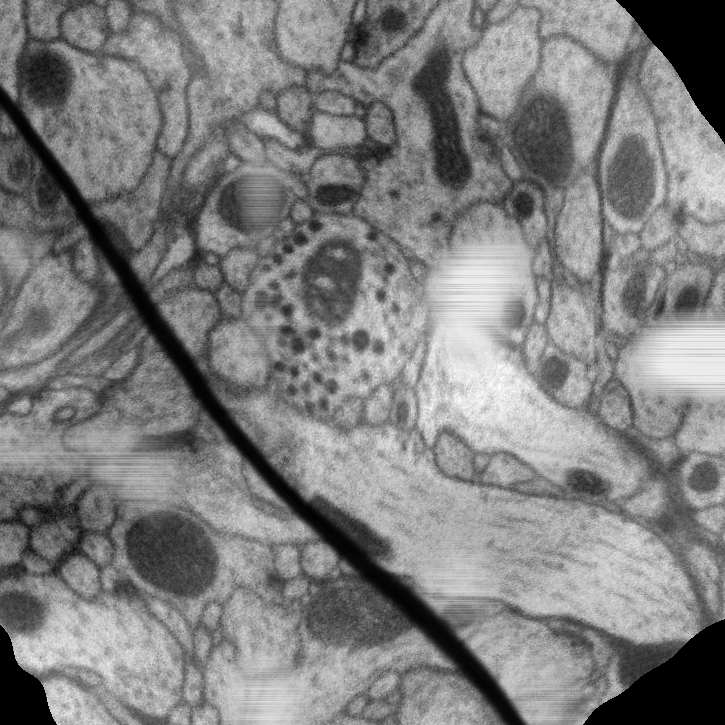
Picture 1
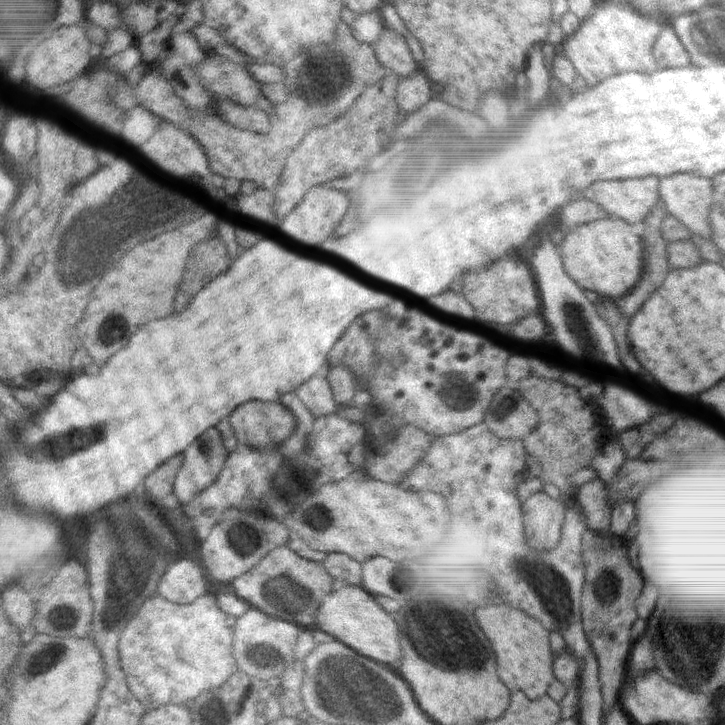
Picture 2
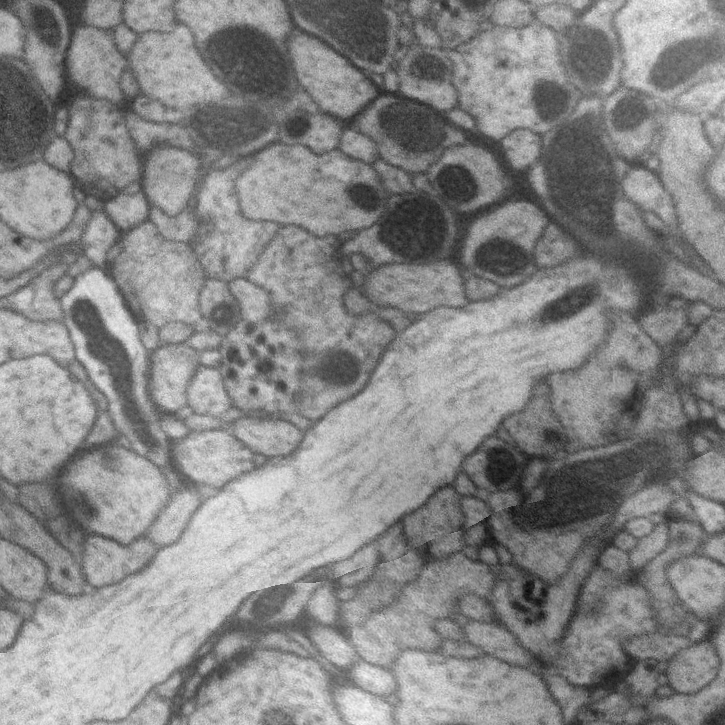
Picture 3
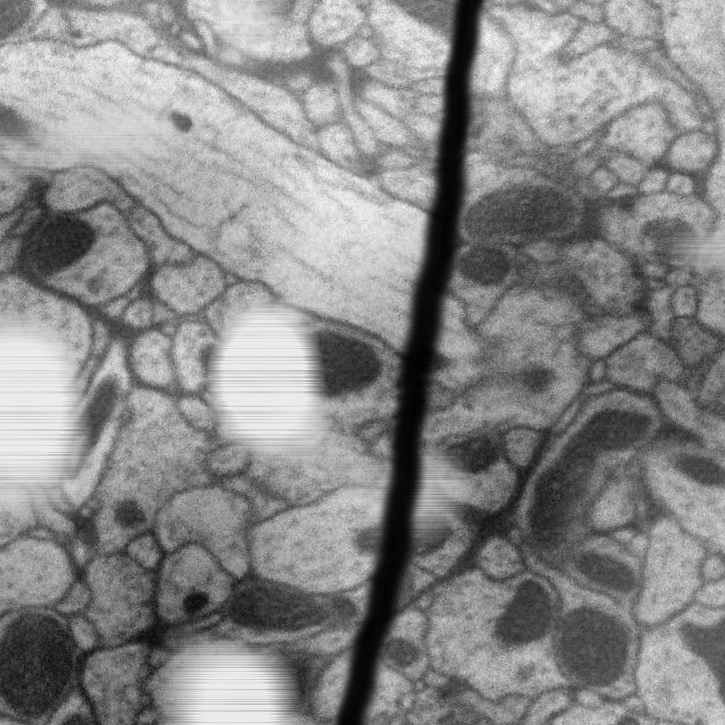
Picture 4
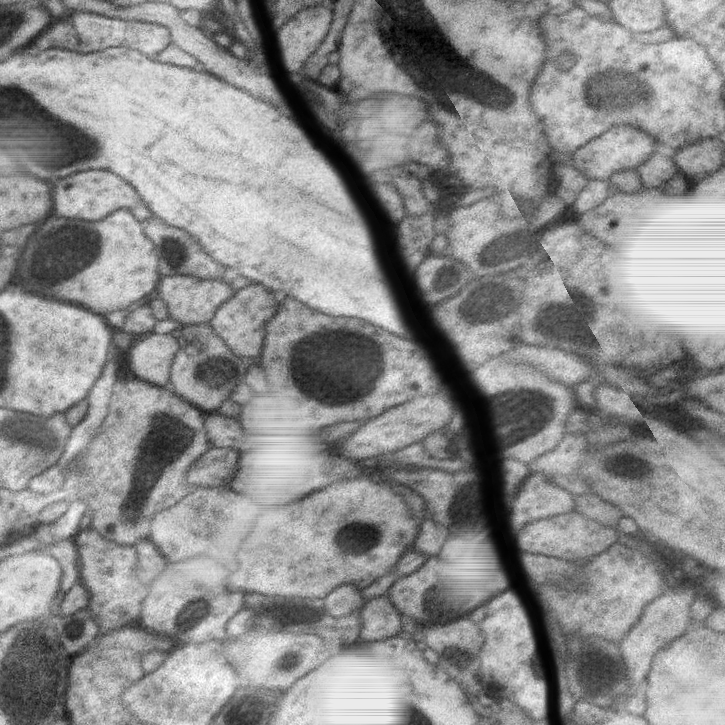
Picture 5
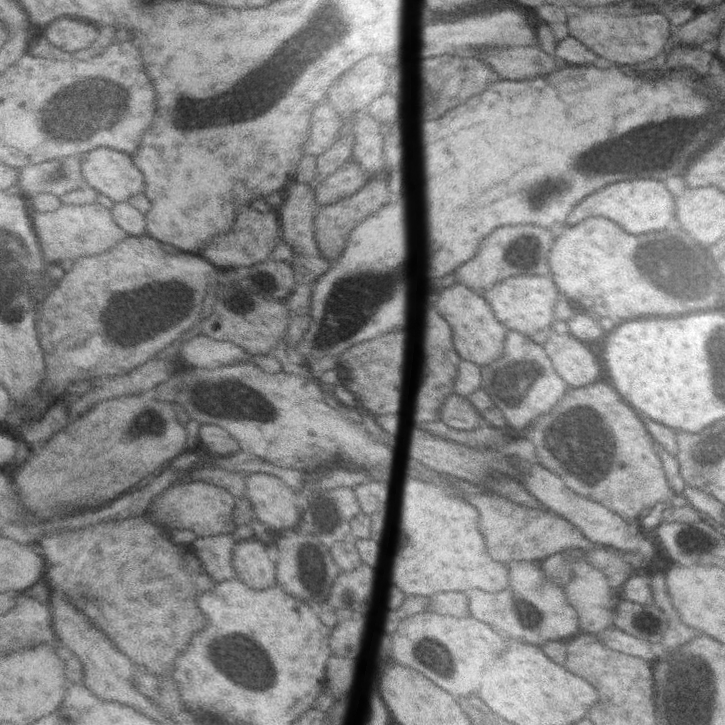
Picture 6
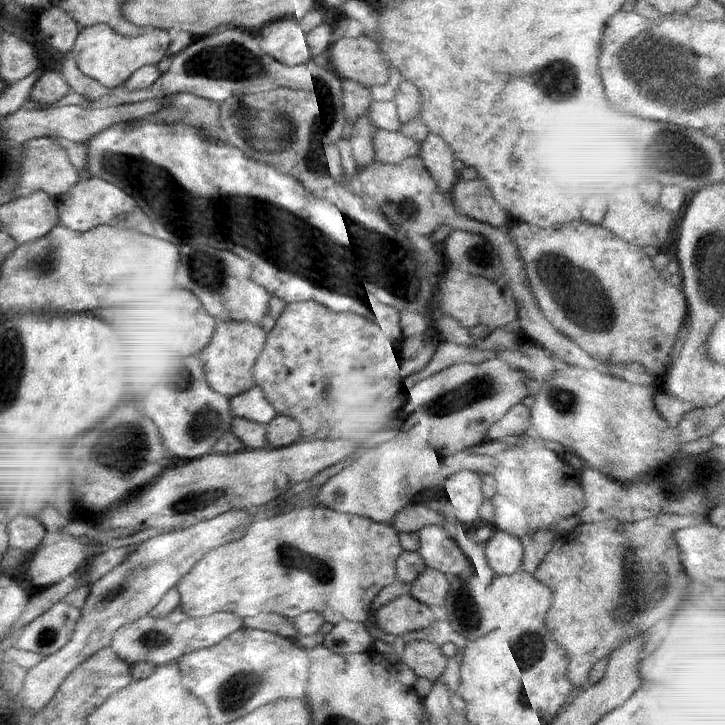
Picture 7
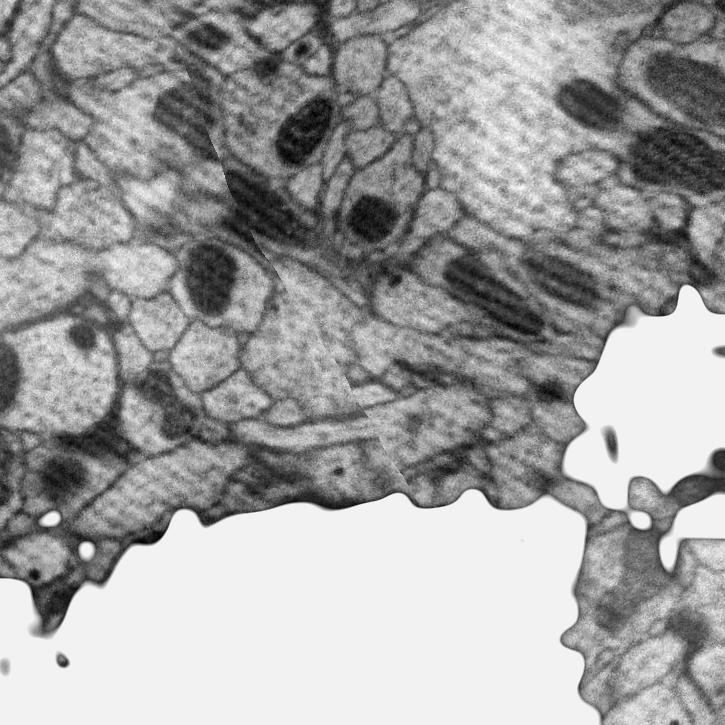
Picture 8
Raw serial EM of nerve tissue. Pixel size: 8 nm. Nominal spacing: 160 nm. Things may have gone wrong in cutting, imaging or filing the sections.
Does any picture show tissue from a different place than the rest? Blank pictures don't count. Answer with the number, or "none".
none

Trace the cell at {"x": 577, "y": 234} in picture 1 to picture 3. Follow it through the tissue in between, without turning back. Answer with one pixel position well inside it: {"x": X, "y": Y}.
{"x": 342, "y": 89}

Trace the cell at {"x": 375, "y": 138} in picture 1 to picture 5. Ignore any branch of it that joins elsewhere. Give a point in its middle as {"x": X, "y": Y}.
{"x": 187, "y": 602}

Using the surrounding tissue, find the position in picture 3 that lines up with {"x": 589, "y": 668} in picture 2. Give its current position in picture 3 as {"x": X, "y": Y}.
{"x": 109, "y": 72}

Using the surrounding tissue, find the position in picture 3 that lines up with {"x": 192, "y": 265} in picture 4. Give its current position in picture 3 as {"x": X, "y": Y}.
{"x": 212, "y": 471}

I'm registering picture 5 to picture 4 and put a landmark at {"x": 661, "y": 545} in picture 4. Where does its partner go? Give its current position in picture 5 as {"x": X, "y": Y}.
{"x": 665, "y": 567}

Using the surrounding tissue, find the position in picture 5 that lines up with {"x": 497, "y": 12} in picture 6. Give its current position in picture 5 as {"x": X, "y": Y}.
{"x": 246, "y": 29}

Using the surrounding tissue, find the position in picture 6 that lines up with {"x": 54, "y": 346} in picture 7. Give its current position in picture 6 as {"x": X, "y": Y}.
{"x": 670, "y": 354}

